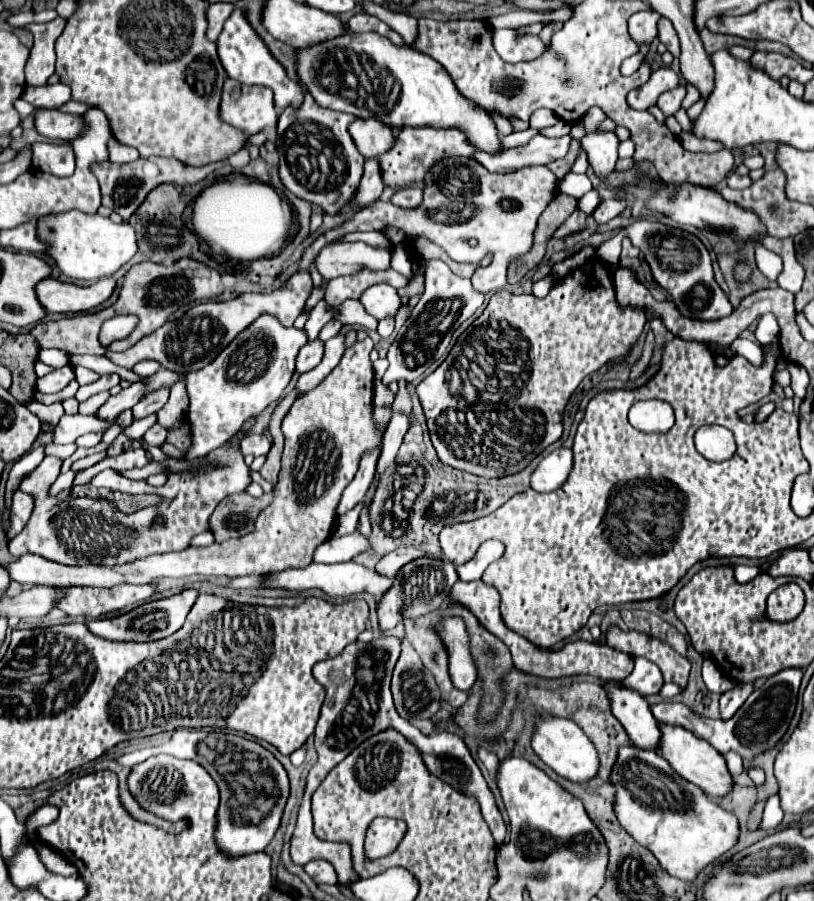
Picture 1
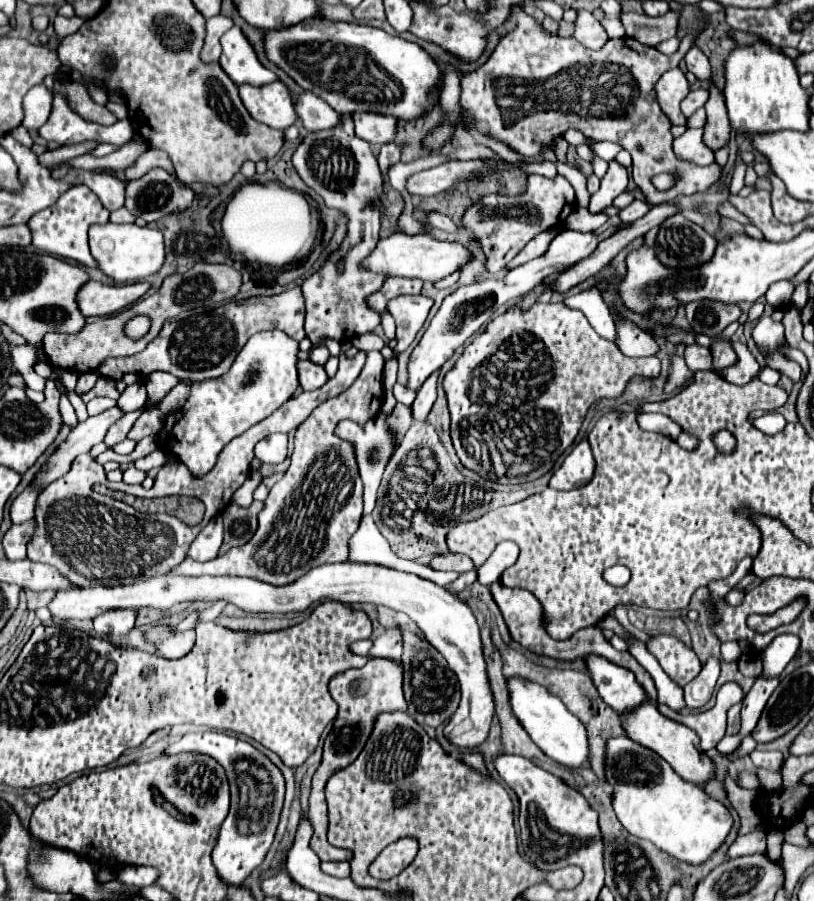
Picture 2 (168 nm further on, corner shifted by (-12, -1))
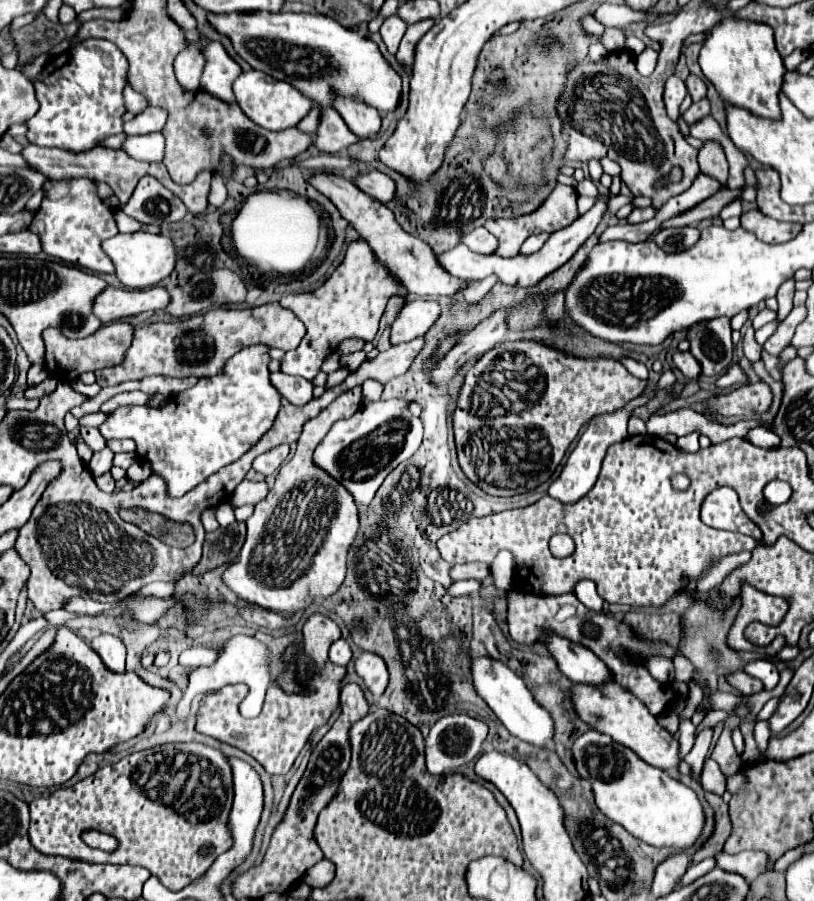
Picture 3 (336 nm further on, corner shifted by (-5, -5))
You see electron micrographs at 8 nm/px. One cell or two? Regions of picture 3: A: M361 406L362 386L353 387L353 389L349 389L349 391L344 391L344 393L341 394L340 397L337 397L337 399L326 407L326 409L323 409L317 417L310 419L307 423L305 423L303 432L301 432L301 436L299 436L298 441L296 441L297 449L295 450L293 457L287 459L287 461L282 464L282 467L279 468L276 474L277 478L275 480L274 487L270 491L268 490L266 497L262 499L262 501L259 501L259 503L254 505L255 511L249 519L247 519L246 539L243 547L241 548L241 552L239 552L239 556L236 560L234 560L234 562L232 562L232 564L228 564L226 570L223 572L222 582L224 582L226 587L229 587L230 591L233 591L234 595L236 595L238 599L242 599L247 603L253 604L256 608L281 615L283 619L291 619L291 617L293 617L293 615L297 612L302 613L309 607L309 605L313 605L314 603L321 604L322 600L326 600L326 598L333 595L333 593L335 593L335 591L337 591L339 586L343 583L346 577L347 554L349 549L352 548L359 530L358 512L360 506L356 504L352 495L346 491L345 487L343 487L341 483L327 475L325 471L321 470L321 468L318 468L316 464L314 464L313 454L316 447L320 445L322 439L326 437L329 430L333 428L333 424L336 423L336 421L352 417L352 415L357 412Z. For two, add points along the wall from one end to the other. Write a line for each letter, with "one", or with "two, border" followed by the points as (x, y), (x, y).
A: one

